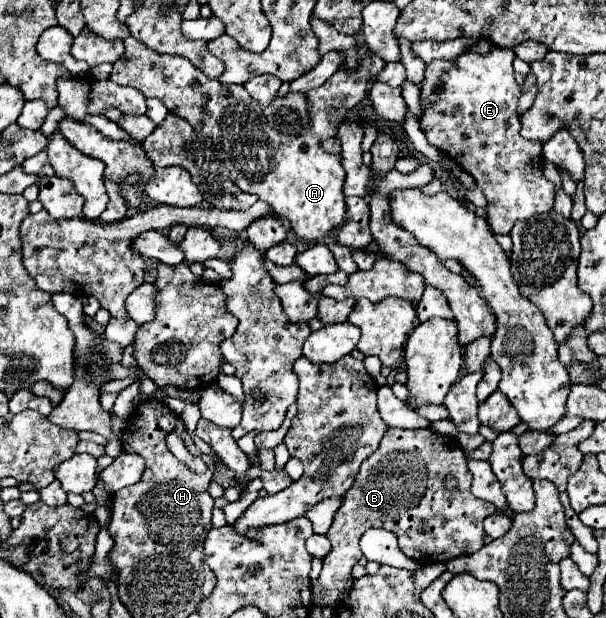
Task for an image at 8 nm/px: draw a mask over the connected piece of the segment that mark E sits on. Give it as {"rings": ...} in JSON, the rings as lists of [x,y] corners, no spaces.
{"rings":[[[492,45],[488,53],[480,55],[468,51],[452,61],[434,61],[426,67],[422,83],[422,119],[420,127],[428,137],[428,143],[454,159],[464,171],[468,171],[476,185],[482,189],[488,201],[488,223],[494,233],[510,233],[518,219],[530,219],[532,215],[546,213],[554,205],[554,185],[542,175],[542,145],[530,143],[520,135],[520,119],[516,115],[518,83],[514,81],[512,49]]]}

